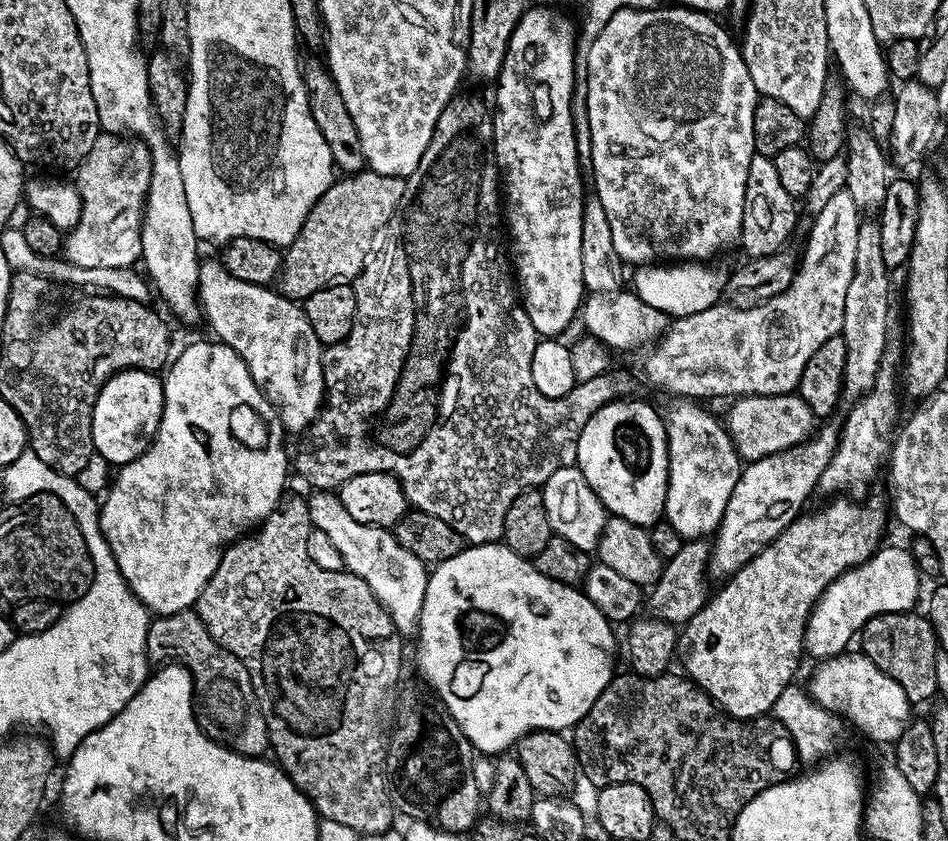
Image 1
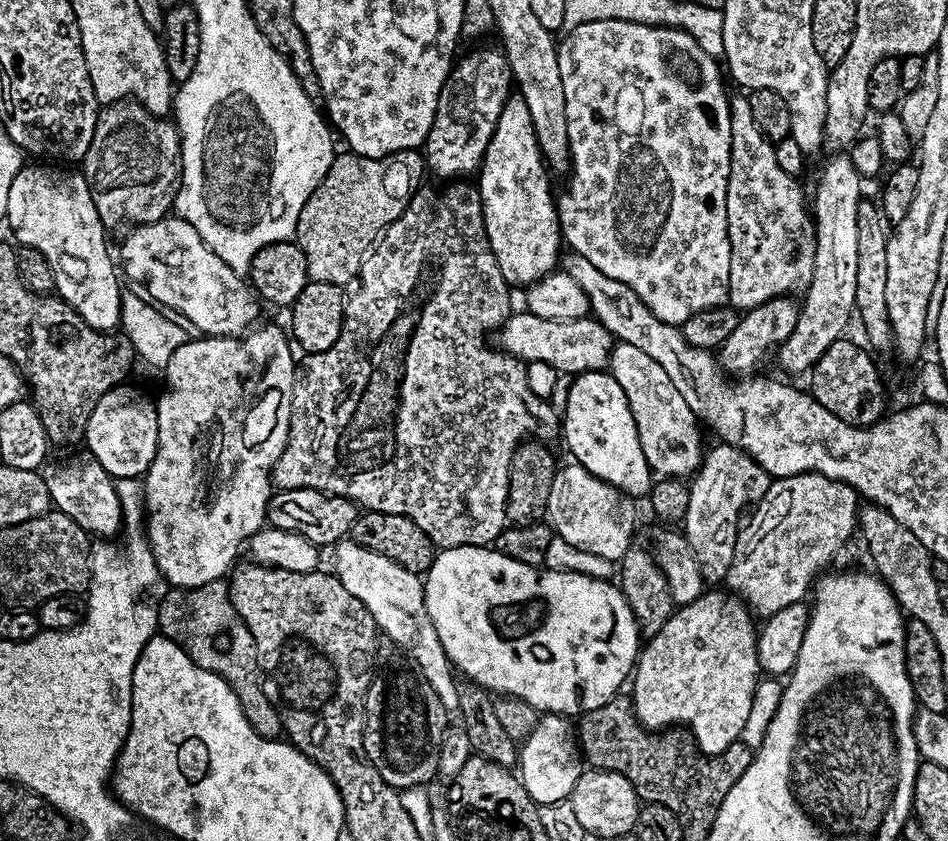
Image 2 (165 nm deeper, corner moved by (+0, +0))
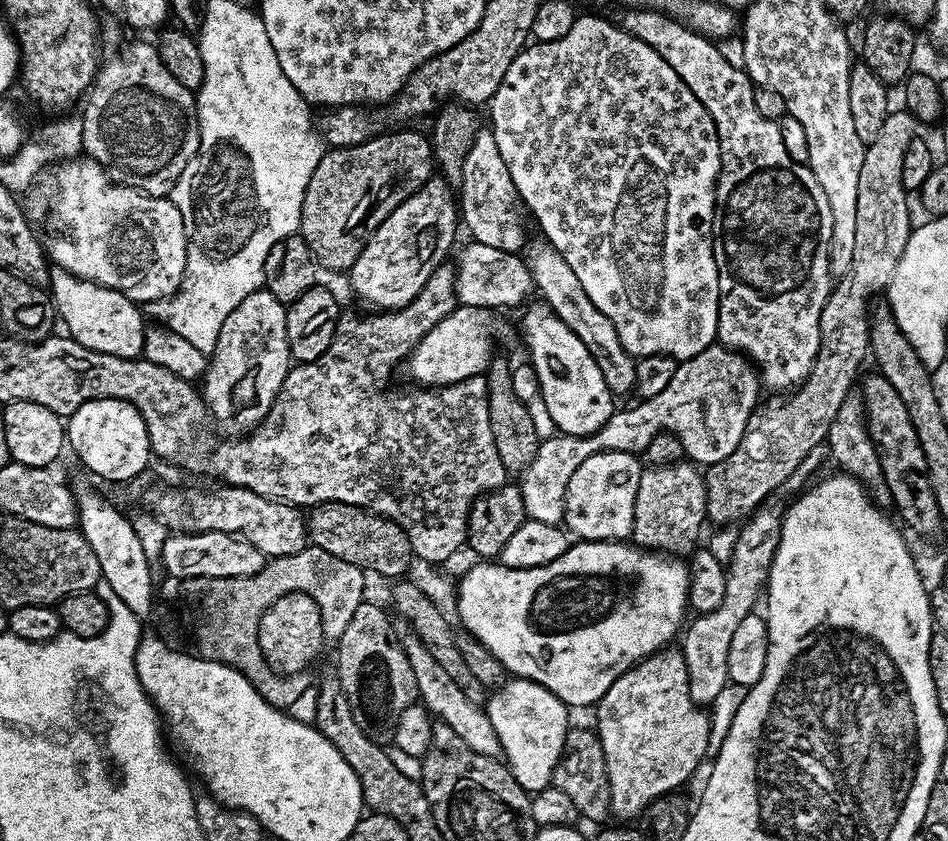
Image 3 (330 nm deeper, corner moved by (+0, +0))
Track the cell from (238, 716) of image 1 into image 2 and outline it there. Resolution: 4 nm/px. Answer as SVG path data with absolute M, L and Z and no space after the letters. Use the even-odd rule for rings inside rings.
M228 580L206 582L193 588L169 587L161 595L156 609L156 627L159 635L178 645L202 670L218 674L234 690L250 726L262 738L277 739L283 733L282 718L264 692L261 673L258 671L256 643L242 618L234 610L228 593Z

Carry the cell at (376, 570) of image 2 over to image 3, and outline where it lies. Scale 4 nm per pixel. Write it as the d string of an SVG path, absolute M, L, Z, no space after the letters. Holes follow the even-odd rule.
M405 635L402 647L414 670L416 690L424 708L439 723L450 726L450 730L454 730L454 734L458 734L458 738L462 738L462 742L466 742L466 746L470 746L470 750L474 750L478 754L499 757L501 755L500 734L494 730L487 711L481 705L470 702L470 698L466 698L466 694L462 694L462 690L458 690L458 682L454 682L454 678L450 678L450 674L446 674L446 670L442 670L442 666L438 666L438 662L434 662L434 658L430 658L430 652L415 636Z

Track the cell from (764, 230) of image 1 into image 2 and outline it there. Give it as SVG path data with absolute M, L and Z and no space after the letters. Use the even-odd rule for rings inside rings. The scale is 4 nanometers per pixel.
M733 95L732 105L732 149L730 150L730 178L726 190L726 222L730 234L730 282L727 303L737 310L758 307L762 303L780 296L807 292L816 269L816 226L810 215L810 204L804 201L801 181L786 174L778 166L773 141L768 140L754 126L754 114L750 114L747 95Z

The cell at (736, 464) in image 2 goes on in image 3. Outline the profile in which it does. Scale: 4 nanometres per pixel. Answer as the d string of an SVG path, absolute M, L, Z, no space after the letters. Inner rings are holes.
M907 110L889 111L882 122L882 130L874 144L869 144L864 149L862 170L858 174L858 210L856 211L856 229L854 230L854 258L847 274L839 277L838 283L828 293L828 301L822 310L820 319L820 345L814 366L803 384L799 385L787 398L780 398L777 404L769 408L757 407L750 416L745 428L745 436L738 443L728 458L717 464L712 464L704 472L704 485L708 493L708 520L716 524L732 524L735 520L743 521L751 517L765 503L764 500L775 488L780 488L796 472L796 467L828 439L830 422L834 422L834 414L838 414L842 402L853 391L852 383L856 380L856 371L860 368L864 356L869 355L868 342L868 313L870 300L867 296L884 288L888 283L893 283L896 267L904 253L908 241L908 234L914 227L914 221L908 217L909 193L902 186L902 158L906 158L906 146L917 139L918 121Z

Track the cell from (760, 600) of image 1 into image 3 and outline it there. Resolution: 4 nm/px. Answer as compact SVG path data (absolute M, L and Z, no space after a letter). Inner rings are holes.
M665 646L645 660L637 660L627 668L594 705L596 737L602 742L606 758L606 774L610 782L611 815L620 820L639 817L660 796L675 793L696 772L707 754L710 734L709 713L688 696L688 675L684 653L679 647Z

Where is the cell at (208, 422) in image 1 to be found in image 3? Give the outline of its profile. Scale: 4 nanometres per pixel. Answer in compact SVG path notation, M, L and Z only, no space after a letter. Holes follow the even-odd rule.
M261 290L238 302L238 306L230 310L230 318L222 322L216 349L207 361L207 368L202 377L202 395L205 409L210 413L211 419L213 416L228 431L225 433L251 433L252 429L257 428L266 418L290 367L286 338L287 313L288 309L282 301L274 298L274 294Z

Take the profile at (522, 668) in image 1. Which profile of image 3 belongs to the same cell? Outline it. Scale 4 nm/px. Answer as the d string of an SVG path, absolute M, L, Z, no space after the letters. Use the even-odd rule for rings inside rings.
M585 540L573 543L566 550L566 554L554 558L554 562L543 564L537 568L507 568L505 564L499 562L476 562L480 564L474 565L464 577L461 578L460 576L458 587L455 589L456 611L460 615L459 623L462 625L463 631L469 632L478 642L482 642L482 646L486 646L490 650L490 654L494 654L494 658L498 658L498 662L502 662L505 673L522 680L533 680L542 686L546 686L546 690L550 690L554 695L561 697L564 703L573 709L584 708L587 704L589 707L595 705L597 700L601 700L606 694L606 690L610 690L610 686L614 686L616 679L627 668L632 667L637 660L645 660L653 652L658 652L661 648L671 645L675 641L672 640L675 636L677 639L678 633L685 623L684 612L689 611L690 568L685 561L683 564L680 560L683 559L637 548L631 542Z

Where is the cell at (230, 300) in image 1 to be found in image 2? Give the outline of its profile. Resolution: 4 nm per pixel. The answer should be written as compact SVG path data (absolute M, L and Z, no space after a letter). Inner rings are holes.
M169 214L158 222L137 224L131 231L132 233L125 238L124 245L120 248L120 256L124 259L123 275L125 277L128 275L130 279L144 284L143 291L157 305L171 310L177 317L187 321L192 328L196 327L200 331L197 333L204 336L241 337L257 323L256 315L259 314L262 304L255 291L245 281L245 285L240 281L243 280L241 273L230 270L230 266L226 266L226 262L222 262L222 258L218 258L218 254L214 254L214 250L210 250L206 242L202 242L198 230L194 230L190 222L180 219L175 214Z

